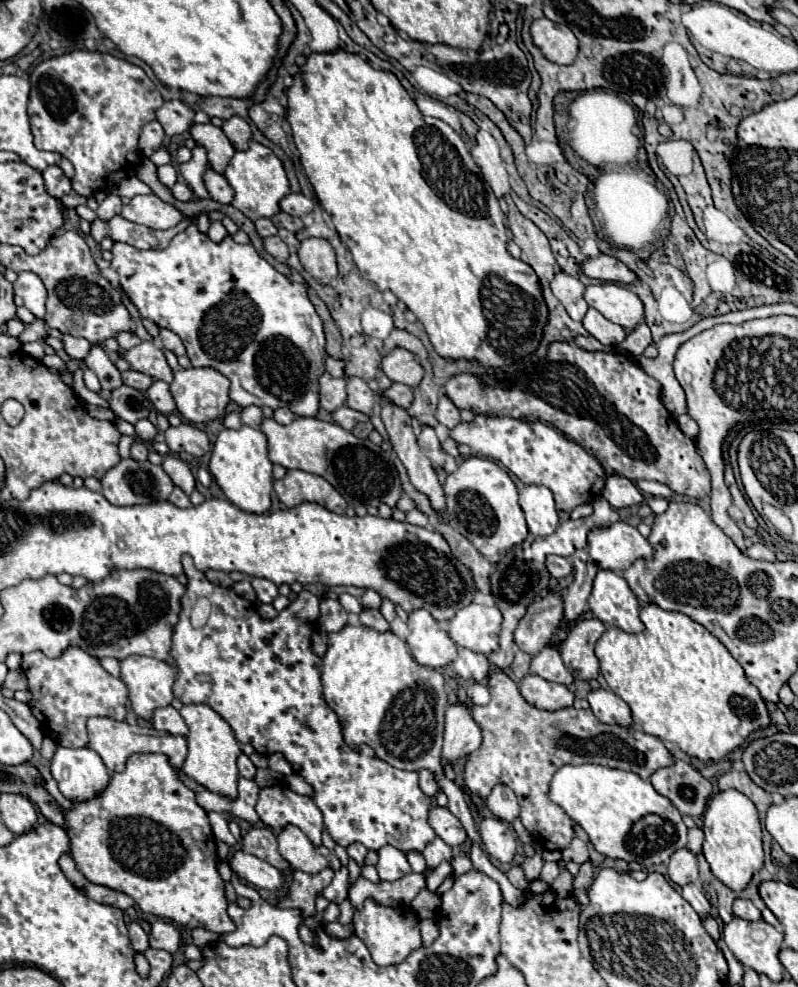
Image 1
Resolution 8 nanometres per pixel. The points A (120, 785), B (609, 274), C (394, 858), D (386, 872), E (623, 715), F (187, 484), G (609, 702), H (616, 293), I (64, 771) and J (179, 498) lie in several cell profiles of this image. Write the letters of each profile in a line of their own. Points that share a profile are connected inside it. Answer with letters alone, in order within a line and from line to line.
A
B
C D
E G
F
H
I
J

